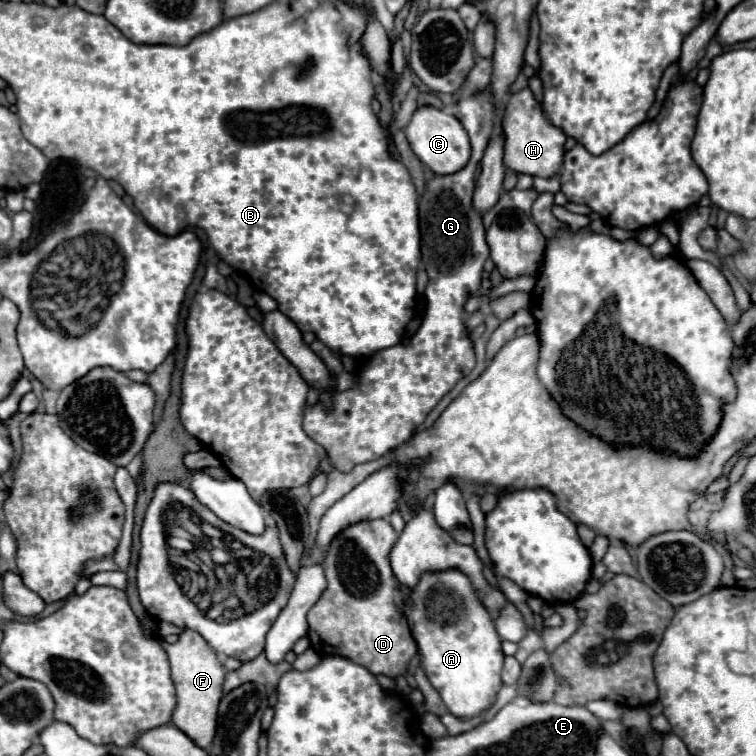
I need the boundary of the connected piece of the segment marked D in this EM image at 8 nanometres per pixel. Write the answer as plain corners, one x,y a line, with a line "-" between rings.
377,518
373,522
357,522
357,526
347,526
341,530
341,534
337,534
337,538
333,538
329,544
323,562
327,588
307,614
307,638
319,656
343,656
365,666
375,676
383,674
393,680
407,672
409,660
417,654
417,644
413,642
403,616
403,590
389,566
389,550
395,540
397,532
385,518

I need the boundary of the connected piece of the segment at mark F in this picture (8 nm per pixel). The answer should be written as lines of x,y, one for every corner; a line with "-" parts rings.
183,628
179,640
175,644
161,642
167,650
169,664
171,664
171,678
177,690
177,708
173,712
173,724
183,730
197,746
207,748
213,742
213,734
217,730
217,710
223,698
223,682
225,682
225,668
219,662
215,650
201,638
201,634

